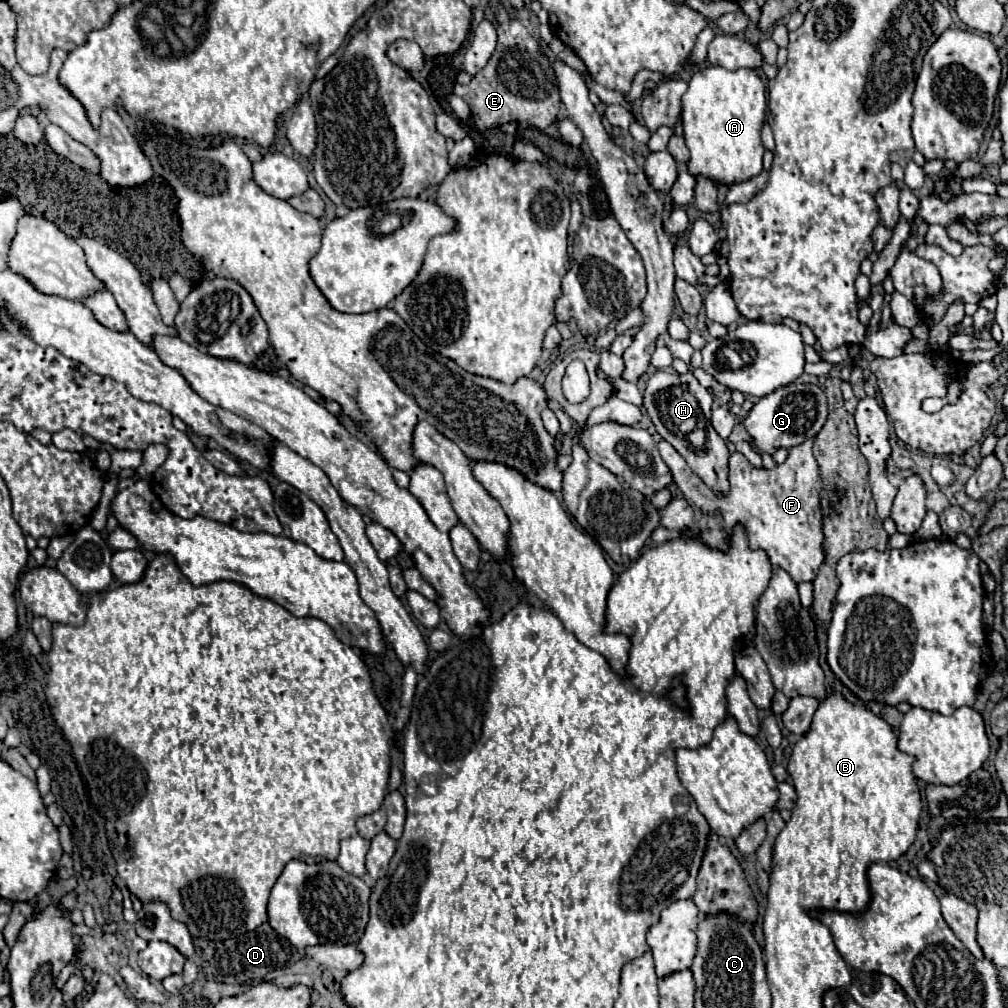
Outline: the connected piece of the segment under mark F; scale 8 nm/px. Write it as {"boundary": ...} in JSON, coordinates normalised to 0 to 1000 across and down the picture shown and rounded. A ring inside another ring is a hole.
{"boundary":[[[807,435],[795,442],[783,444],[781,456],[765,466],[749,464],[735,448],[727,448],[723,452],[723,488],[719,490],[703,486],[703,482],[699,482],[699,478],[684,466],[682,458],[664,438],[656,437],[652,444],[668,470],[668,478],[674,482],[684,500],[689,500],[697,510],[713,508],[719,526],[725,526],[729,520],[737,520],[743,528],[743,542],[757,544],[763,550],[765,560],[777,563],[789,579],[807,577],[811,573],[811,567],[818,558],[818,532],[814,518],[807,510],[807,504],[813,500],[813,462],[805,448]]]}

